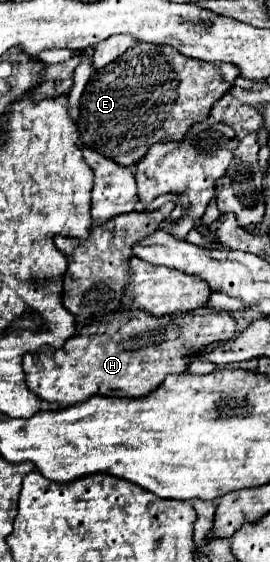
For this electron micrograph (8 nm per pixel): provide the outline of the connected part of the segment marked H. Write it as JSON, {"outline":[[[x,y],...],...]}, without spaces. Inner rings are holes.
{"outline":[[[196,308],[192,312],[176,312],[160,318],[144,312],[126,312],[110,318],[110,326],[100,326],[104,324],[96,324],[94,332],[82,330],[82,334],[68,338],[62,348],[46,348],[24,356],[26,384],[40,400],[66,408],[94,394],[118,398],[146,396],[168,374],[186,372],[190,364],[188,354],[192,350],[202,350],[212,342],[230,340],[236,322],[228,312]]]}

